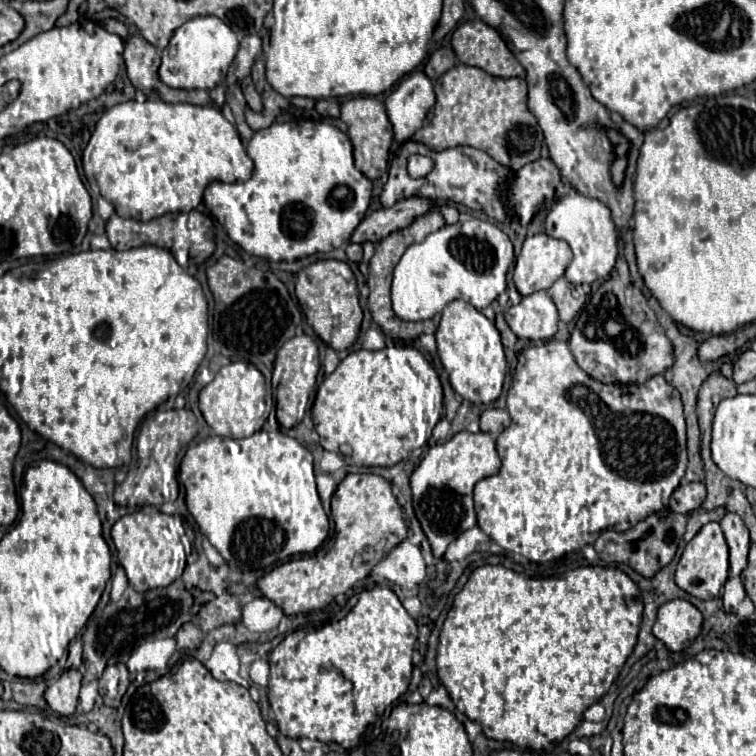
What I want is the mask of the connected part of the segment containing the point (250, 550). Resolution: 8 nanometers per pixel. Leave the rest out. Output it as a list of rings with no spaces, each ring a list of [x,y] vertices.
[[[260,430],[242,440],[210,436],[186,450],[180,462],[180,480],[186,488],[186,508],[200,532],[238,572],[252,572],[260,578],[294,554],[315,552],[328,537],[330,522],[316,492],[312,454],[282,432]]]

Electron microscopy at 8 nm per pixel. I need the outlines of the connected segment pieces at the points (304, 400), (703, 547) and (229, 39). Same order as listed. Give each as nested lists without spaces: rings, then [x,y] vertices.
[[[294,336],[278,350],[273,373],[272,393],[275,403],[275,412],[280,426],[294,428],[299,424],[308,410],[308,398],[316,389],[318,371],[320,369],[319,352],[313,337]]]
[[[708,522],[704,524],[698,534],[686,544],[676,572],[674,572],[674,580],[676,584],[688,592],[690,596],[696,596],[700,600],[710,600],[716,598],[724,586],[724,582],[728,580],[728,546],[722,534],[722,528],[718,522]]]
[[[196,16],[184,22],[172,36],[170,44],[162,50],[162,66],[158,70],[160,80],[170,88],[184,90],[212,90],[228,72],[238,52],[236,34],[216,16]]]

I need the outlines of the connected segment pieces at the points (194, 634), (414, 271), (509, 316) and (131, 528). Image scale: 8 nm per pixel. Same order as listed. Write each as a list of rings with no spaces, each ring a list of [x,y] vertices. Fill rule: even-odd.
[[[186,622],[186,624],[178,630],[176,640],[178,640],[178,648],[180,648],[180,650],[184,650],[184,648],[194,650],[194,648],[198,648],[200,642],[202,642],[202,640],[200,640],[200,630],[198,630],[198,626],[192,624],[192,622]]]
[[[486,220],[446,224],[428,234],[424,242],[410,244],[394,268],[392,308],[402,320],[428,320],[452,300],[466,300],[476,310],[492,304],[506,290],[506,274],[514,262],[508,236]]]
[[[544,290],[524,296],[522,302],[516,306],[510,306],[504,316],[506,316],[506,322],[512,328],[512,332],[524,340],[550,340],[558,332],[558,310],[556,310],[552,298]]]
[[[134,512],[122,516],[112,526],[112,540],[118,552],[118,562],[126,570],[128,582],[136,592],[146,592],[152,588],[162,588],[172,584],[181,577],[186,567],[187,554],[181,541],[193,543],[195,533],[180,515],[168,514],[144,514]],[[175,517],[175,518],[173,518]]]

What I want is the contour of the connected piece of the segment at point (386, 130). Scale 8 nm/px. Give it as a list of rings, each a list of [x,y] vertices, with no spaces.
[[[360,96],[360,98],[350,98],[348,102],[342,104],[342,114],[340,120],[348,126],[348,136],[354,148],[354,166],[366,174],[366,178],[376,180],[380,178],[386,168],[388,168],[388,158],[390,158],[390,144],[392,144],[392,126],[386,116],[386,108],[382,102],[370,96]]]

